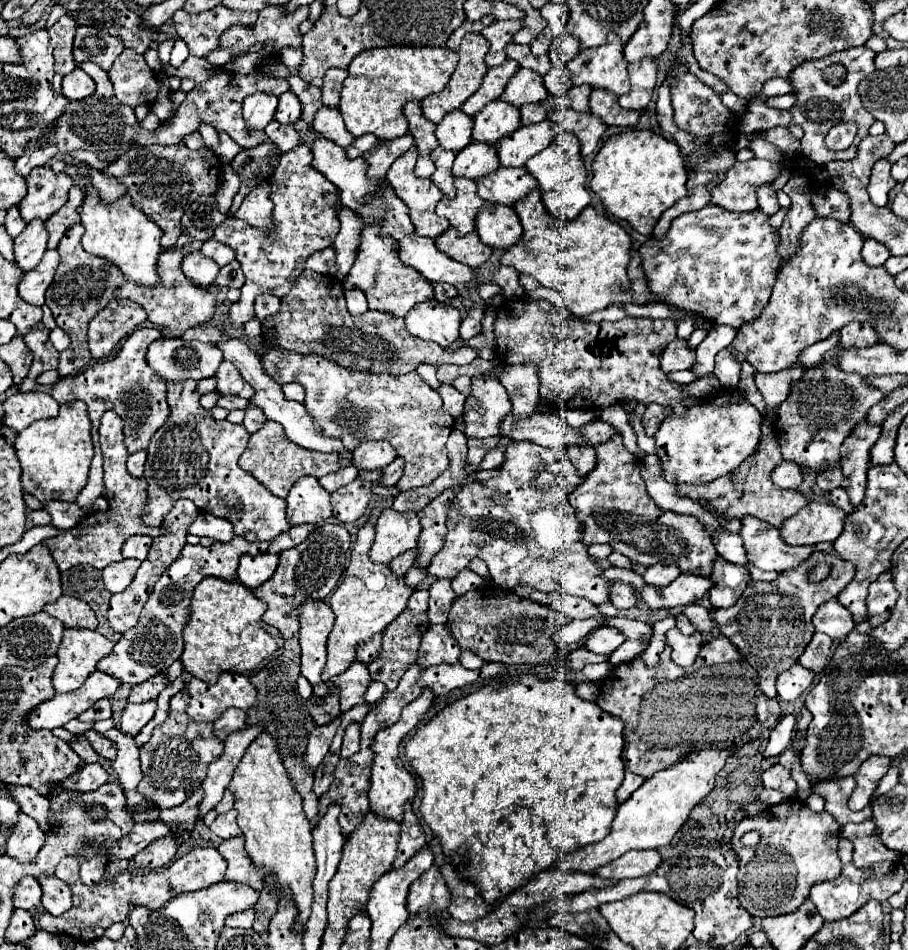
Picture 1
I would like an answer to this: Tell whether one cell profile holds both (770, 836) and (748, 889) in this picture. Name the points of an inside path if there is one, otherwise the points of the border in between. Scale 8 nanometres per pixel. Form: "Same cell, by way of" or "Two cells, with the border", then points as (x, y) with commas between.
Same cell, by way of (760, 863)

